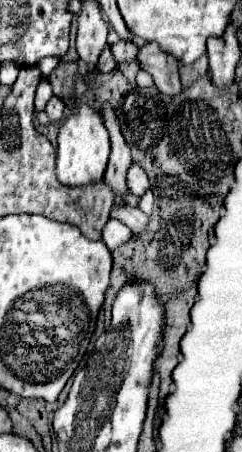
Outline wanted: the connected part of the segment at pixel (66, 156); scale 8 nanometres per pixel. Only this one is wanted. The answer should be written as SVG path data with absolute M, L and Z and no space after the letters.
M79 106L75 108L59 128L59 138L57 138L57 160L55 160L55 176L61 184L81 188L95 184L103 180L105 170L107 170L107 160L111 154L111 142L109 142L109 132L103 124L103 116L89 108L89 106Z

